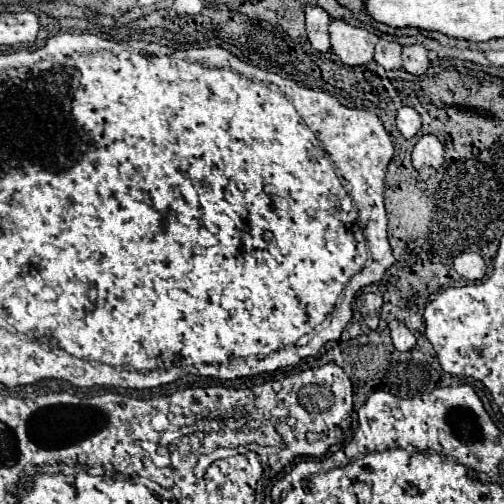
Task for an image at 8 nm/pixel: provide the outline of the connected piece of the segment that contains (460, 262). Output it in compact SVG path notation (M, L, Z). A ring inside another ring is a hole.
M462 253L454 259L454 269L466 279L482 279L486 271L486 263L478 253Z

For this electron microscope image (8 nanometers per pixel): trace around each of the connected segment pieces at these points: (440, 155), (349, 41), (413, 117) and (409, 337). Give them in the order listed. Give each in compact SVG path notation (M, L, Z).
M422 135L412 151L412 165L422 179L430 179L444 163L444 147L434 135Z
M332 21L330 23L330 39L332 51L340 57L344 65L356 67L366 65L374 57L374 45L378 37L362 27L352 27L346 21Z
M402 107L396 115L396 129L404 139L412 139L420 131L420 115L412 107Z
M390 321L388 327L390 327L390 335L392 335L392 341L394 341L394 347L398 351L410 351L416 345L416 337L406 329L404 323Z

